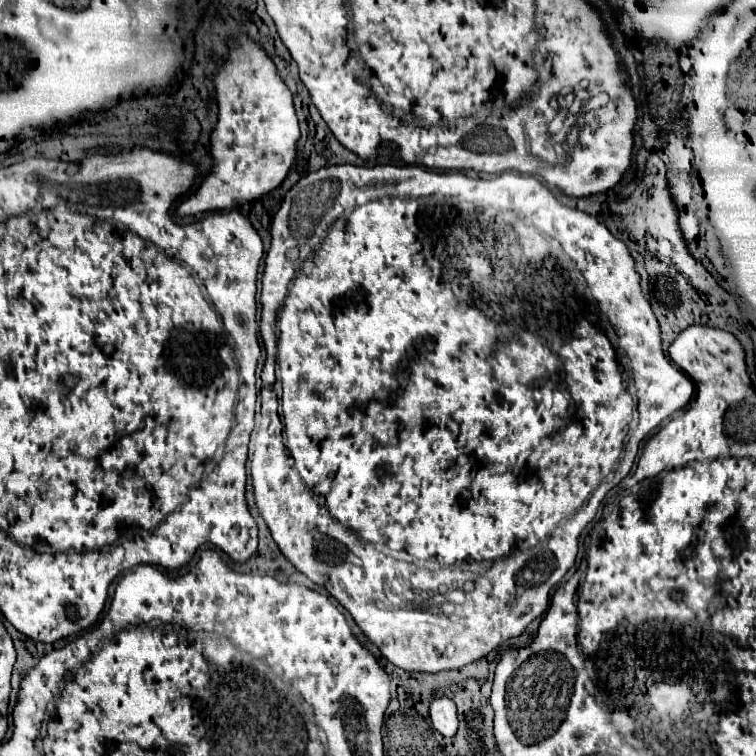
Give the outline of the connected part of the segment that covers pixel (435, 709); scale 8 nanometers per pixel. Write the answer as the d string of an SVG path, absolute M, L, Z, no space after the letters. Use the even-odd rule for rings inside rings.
M436 697L430 703L430 717L434 723L434 729L440 731L444 737L454 737L458 731L458 715L456 705L448 697Z

